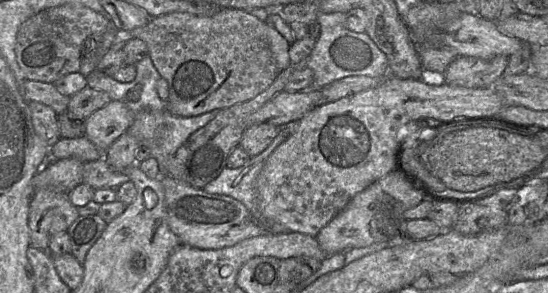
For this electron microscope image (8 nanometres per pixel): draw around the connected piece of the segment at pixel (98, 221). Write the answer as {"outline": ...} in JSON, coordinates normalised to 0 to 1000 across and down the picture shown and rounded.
{"outline":[[[177,730],[144,737],[122,782],[130,829],[130,867],[151,908],[164,846],[192,785],[195,761]]]}

